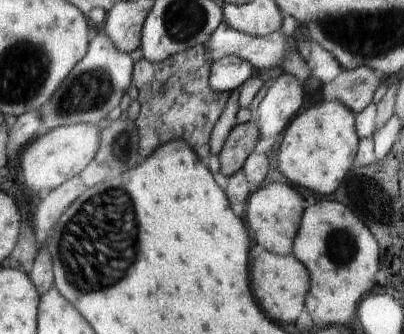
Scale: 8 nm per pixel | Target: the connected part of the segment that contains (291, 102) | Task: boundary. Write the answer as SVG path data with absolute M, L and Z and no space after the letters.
M284 73L268 84L266 96L257 106L255 124L261 138L277 136L295 116L305 97L303 84L296 76Z

